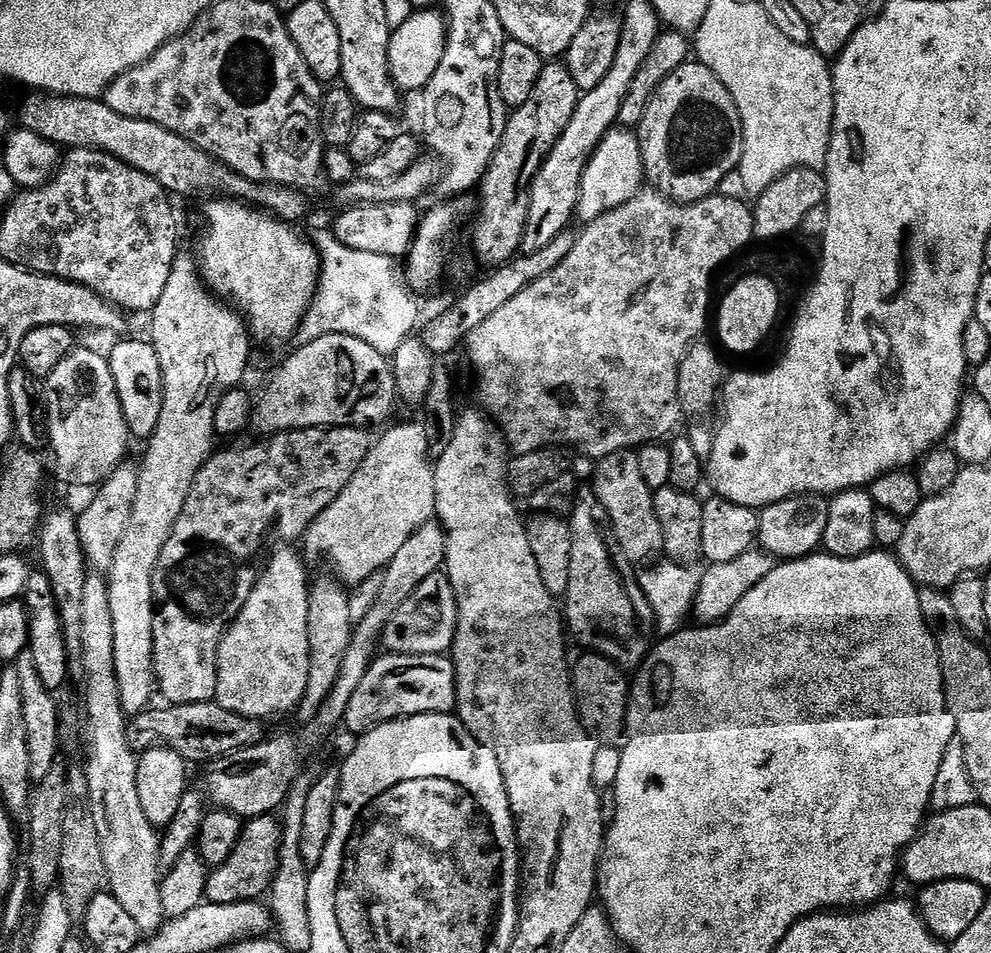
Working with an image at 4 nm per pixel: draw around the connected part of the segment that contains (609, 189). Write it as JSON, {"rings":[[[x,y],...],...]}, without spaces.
{"rings":[[[619,126],[613,128],[601,138],[600,144],[584,167],[580,193],[576,199],[575,219],[587,222],[614,210],[622,202],[628,202],[630,198],[637,196],[645,180],[639,135],[635,131],[625,130]]]}

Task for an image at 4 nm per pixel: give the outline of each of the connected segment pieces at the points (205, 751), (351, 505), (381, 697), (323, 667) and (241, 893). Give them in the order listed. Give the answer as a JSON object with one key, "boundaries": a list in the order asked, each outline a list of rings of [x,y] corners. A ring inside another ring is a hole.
{"boundaries":[[[[210,700],[193,704],[173,704],[164,706],[161,712],[152,711],[135,713],[128,721],[128,741],[138,754],[148,748],[163,746],[177,749],[189,765],[207,765],[213,760],[229,756],[231,752],[261,744],[266,738],[265,725],[261,721],[234,714]]],[[[404,424],[391,428],[381,437],[378,436],[367,449],[364,458],[349,475],[347,483],[311,524],[304,538],[305,555],[312,558],[326,556],[345,585],[358,586],[362,581],[373,579],[393,560],[411,534],[424,524],[431,523],[436,515],[435,467],[430,458],[427,428],[422,424]]],[[[384,654],[373,659],[354,694],[342,721],[343,727],[355,734],[369,732],[387,720],[402,720],[405,716],[448,714],[456,706],[456,668],[447,655]]],[[[328,580],[313,583],[308,593],[308,681],[298,708],[309,714],[315,713],[328,697],[352,641],[354,622],[350,618],[350,596],[347,591],[343,592],[345,589],[339,583],[336,584]]],[[[275,815],[251,817],[241,827],[238,846],[234,846],[234,854],[230,854],[230,858],[226,858],[222,866],[209,871],[204,891],[207,903],[237,904],[247,900],[259,901],[272,887],[272,879],[280,861],[281,835],[282,824]]]]}

